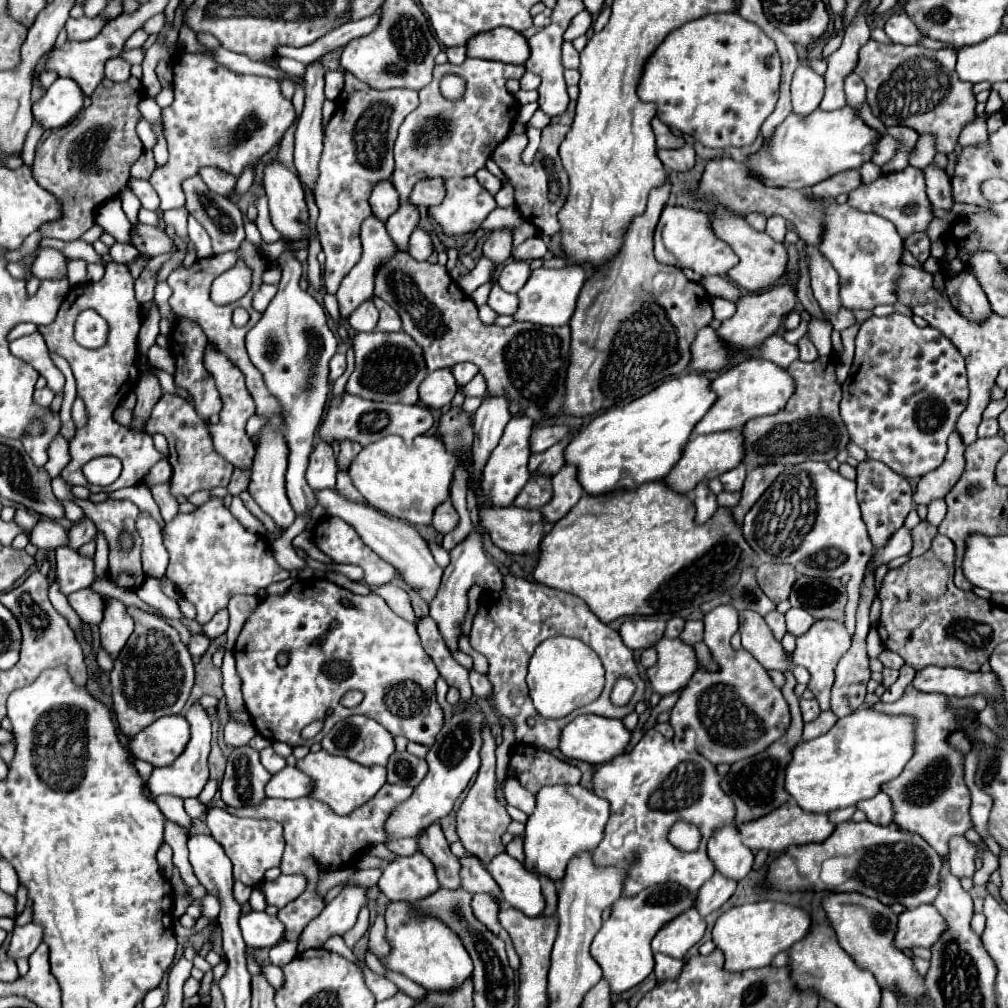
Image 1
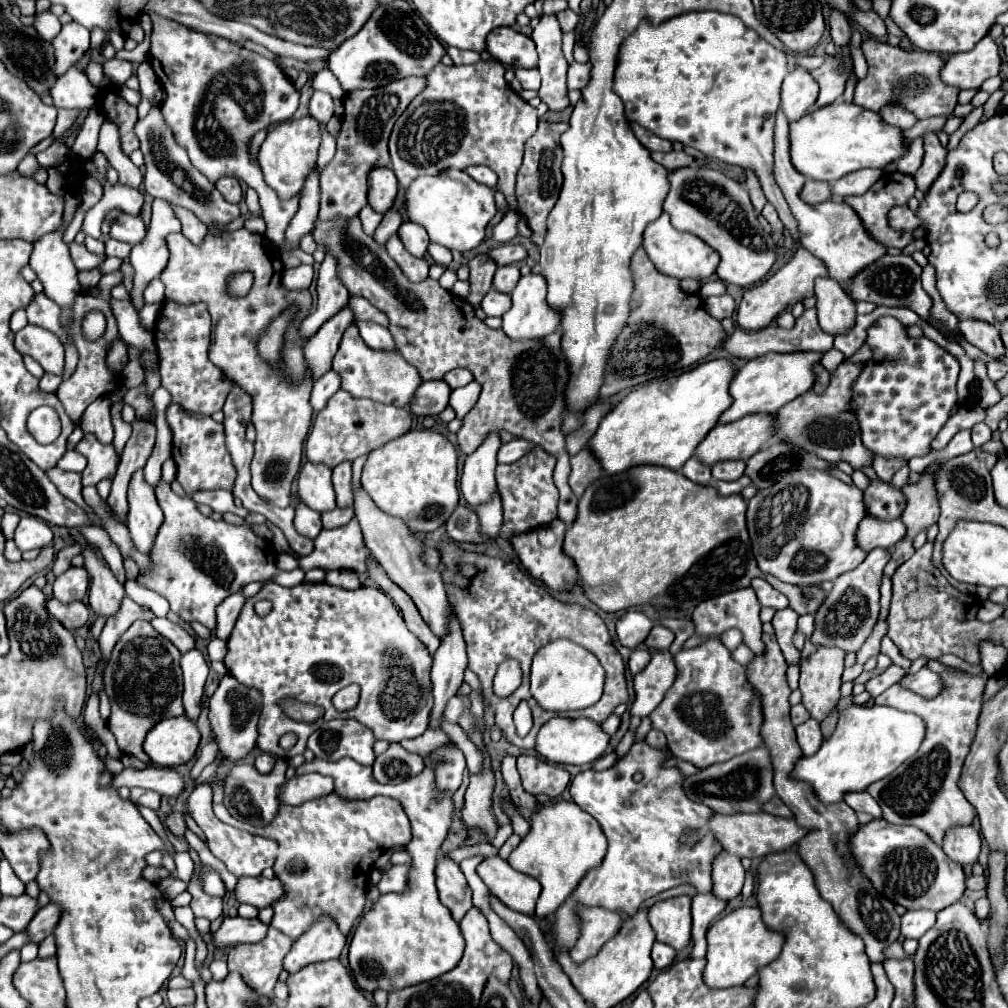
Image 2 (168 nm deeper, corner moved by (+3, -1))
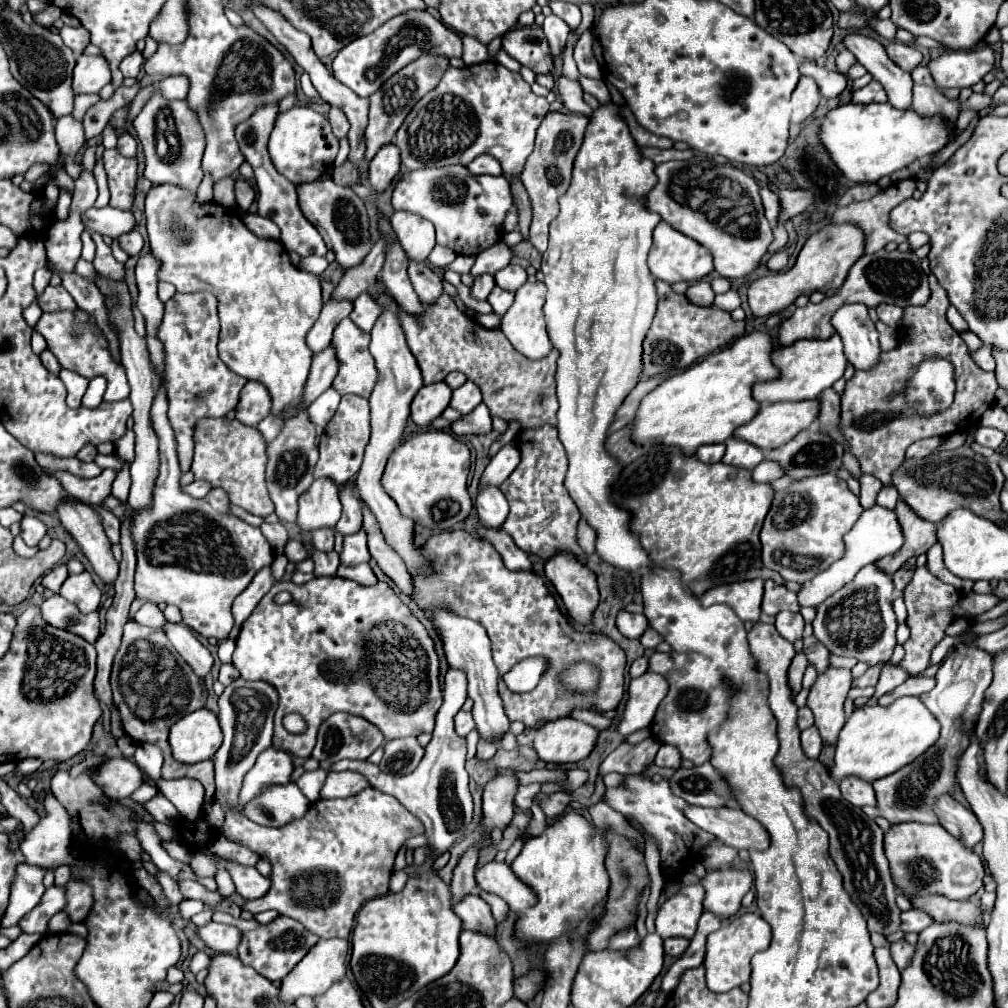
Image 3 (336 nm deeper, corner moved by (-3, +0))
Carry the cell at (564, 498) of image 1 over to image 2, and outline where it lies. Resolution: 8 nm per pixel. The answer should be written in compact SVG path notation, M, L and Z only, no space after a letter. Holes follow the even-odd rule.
M582 449L578 455L574 455L570 459L570 467L572 471L568 477L568 485L576 497L580 497L594 479L602 477L602 469L588 449Z

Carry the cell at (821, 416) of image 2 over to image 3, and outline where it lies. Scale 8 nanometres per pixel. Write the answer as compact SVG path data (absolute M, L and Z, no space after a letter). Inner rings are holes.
M930 274L930 290L932 290L932 296L924 306L906 306L904 308L904 316L901 321L901 328L904 331L902 332L902 344L892 352L884 352L882 360L880 360L878 368L874 368L874 372L856 372L854 378L846 382L846 390L842 396L842 434L846 436L846 440L850 440L850 452L854 452L854 456L858 456L858 460L862 464L862 472L874 474L882 484L890 484L890 472L894 468L898 468L898 464L902 464L904 454L912 442L930 438L930 436L950 436L954 432L962 432L966 428L976 426L980 416L988 408L994 406L994 392L998 390L994 372L984 372L974 364L974 360L970 360L968 346L964 344L960 334L948 324L946 308L950 302L948 302L946 292L940 288L938 280L932 274ZM934 356L946 358L948 362L952 362L956 394L954 394L954 402L946 410L940 410L932 416L920 416L912 406L906 404L902 390L906 388L908 380L912 378L912 374L920 366L920 362L934 358Z

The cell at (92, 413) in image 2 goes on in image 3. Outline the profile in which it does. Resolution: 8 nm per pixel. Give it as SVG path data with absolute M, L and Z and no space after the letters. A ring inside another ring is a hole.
M126 432L126 436L122 436L122 440L118 440L116 446L116 456L120 460L124 460L126 464L130 464L134 460L134 432Z

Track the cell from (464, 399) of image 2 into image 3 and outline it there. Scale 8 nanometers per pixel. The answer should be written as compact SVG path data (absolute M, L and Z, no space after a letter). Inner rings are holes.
M468 380L468 382L462 384L458 390L452 392L450 406L452 406L454 410L458 410L460 414L470 414L480 402L482 402L480 388L478 388L474 382Z

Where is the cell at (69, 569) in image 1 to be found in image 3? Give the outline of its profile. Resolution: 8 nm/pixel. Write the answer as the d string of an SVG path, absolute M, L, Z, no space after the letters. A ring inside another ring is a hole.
M82 572L82 574L74 574L74 576L66 578L66 582L60 588L60 596L64 596L68 602L76 604L82 614L90 614L90 612L98 610L102 594L100 594L98 586L94 584L92 576L88 572Z

